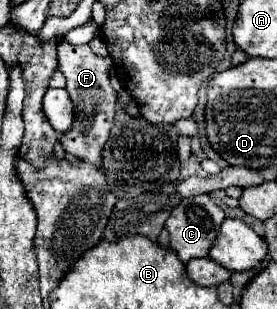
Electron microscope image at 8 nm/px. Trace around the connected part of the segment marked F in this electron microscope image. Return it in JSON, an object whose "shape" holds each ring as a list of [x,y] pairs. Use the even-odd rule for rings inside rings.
{"shape":[[[66,40],[58,44],[58,68],[66,76],[66,90],[74,104],[74,124],[68,132],[60,136],[60,144],[64,152],[80,156],[92,166],[102,164],[102,146],[108,140],[112,122],[114,122],[114,106],[116,106],[116,90],[110,86],[108,72],[114,68],[110,56],[96,56],[88,44],[72,46]]]}

